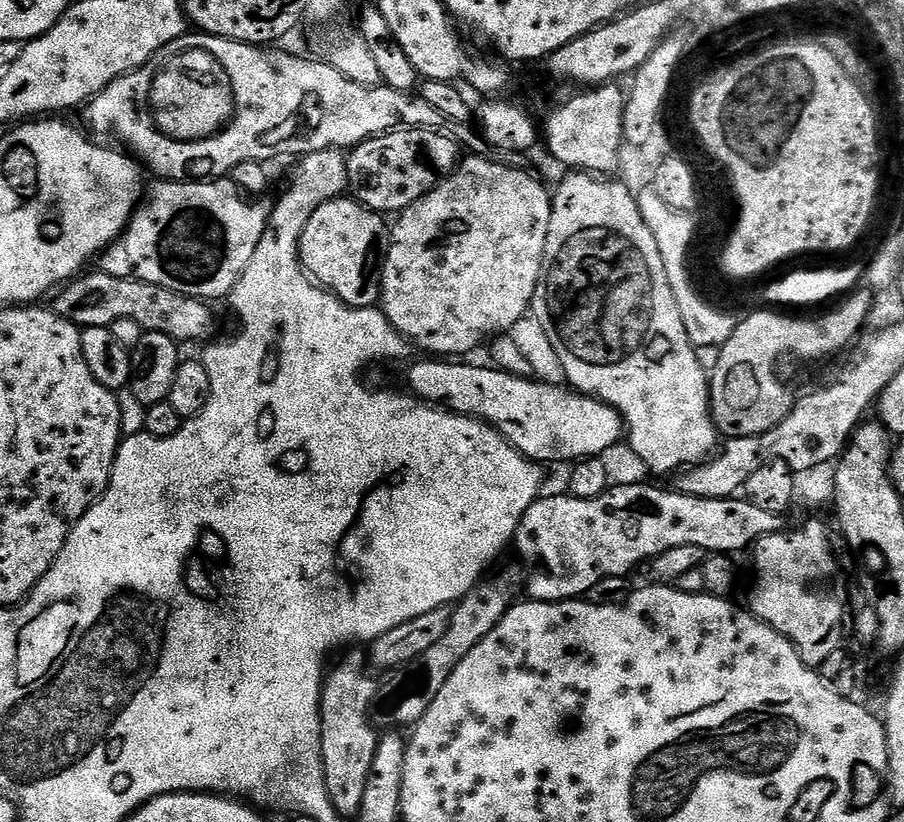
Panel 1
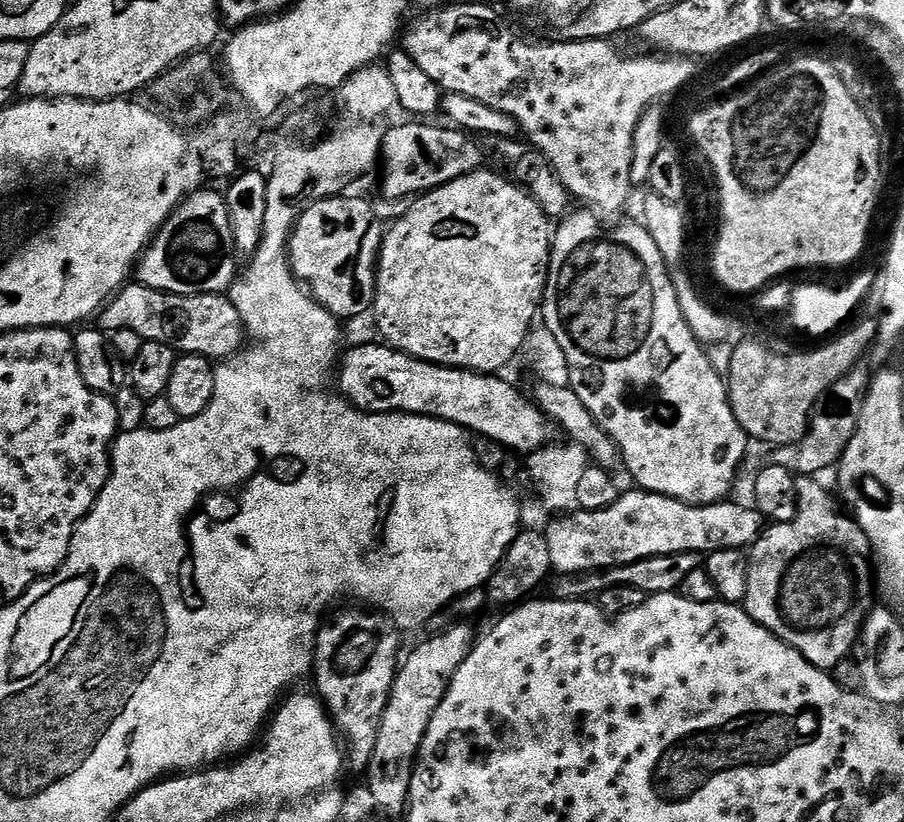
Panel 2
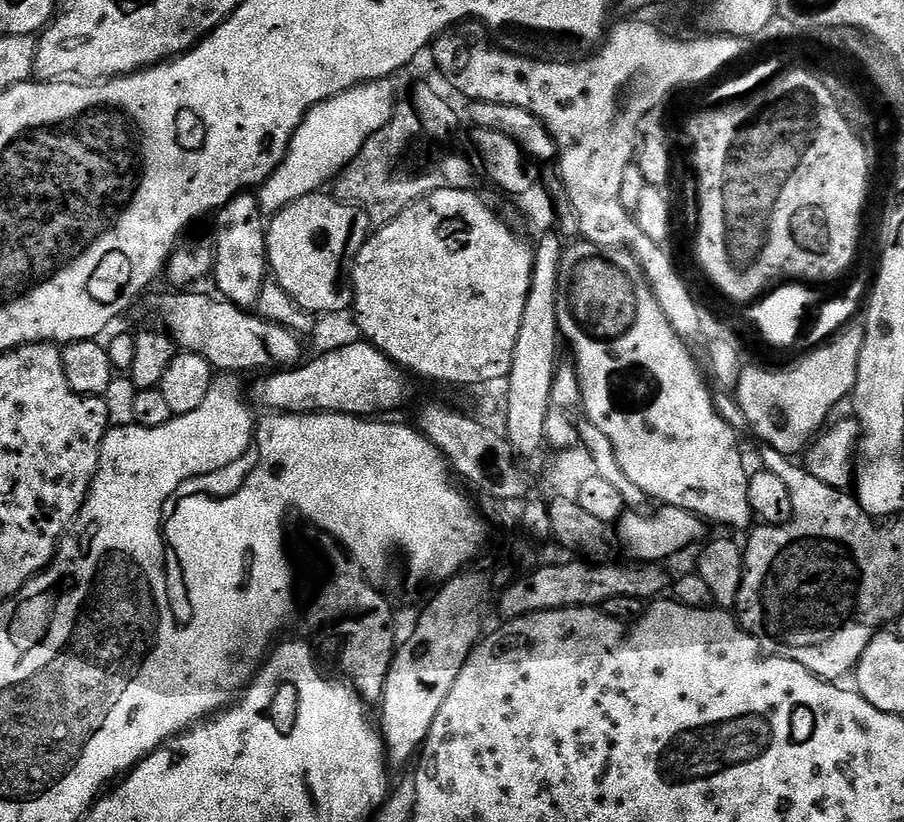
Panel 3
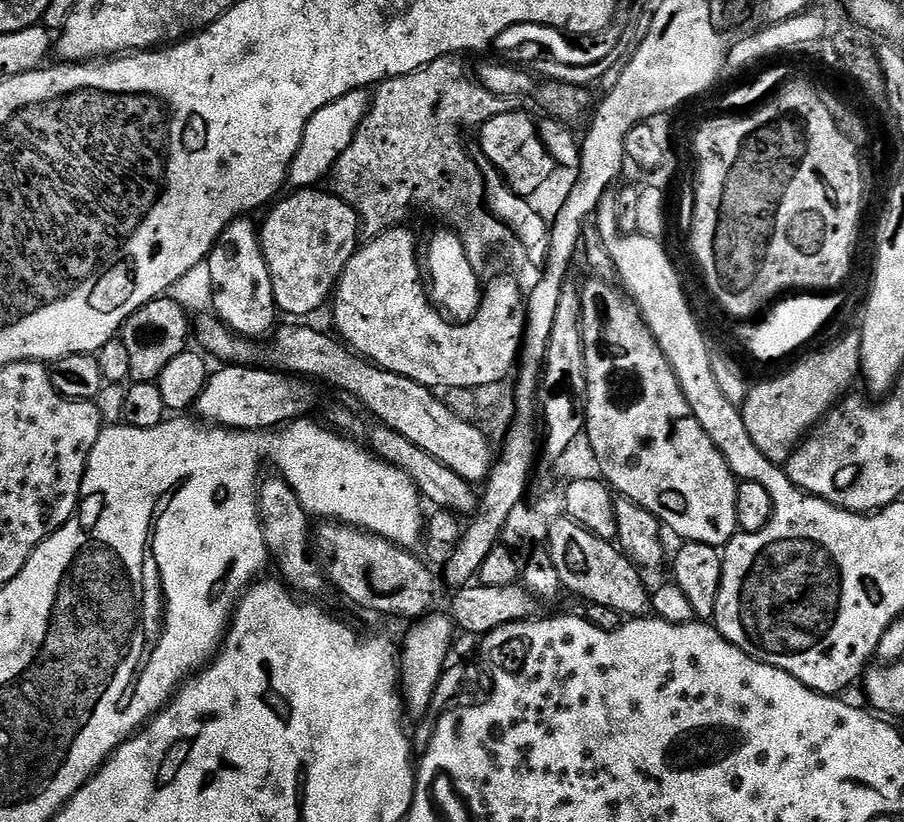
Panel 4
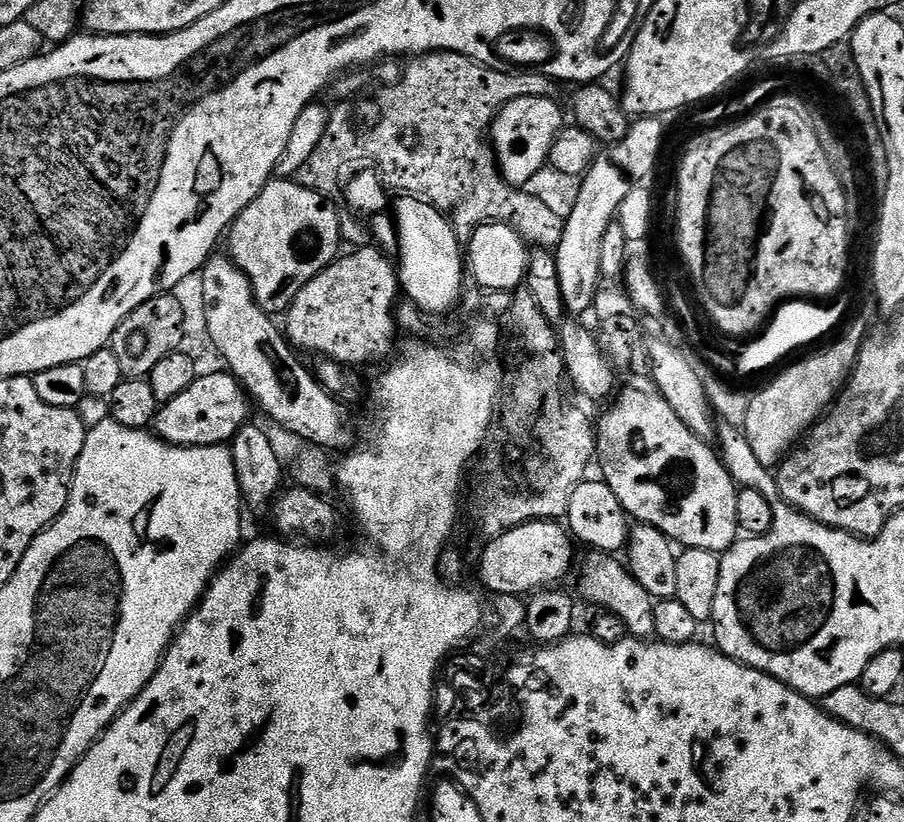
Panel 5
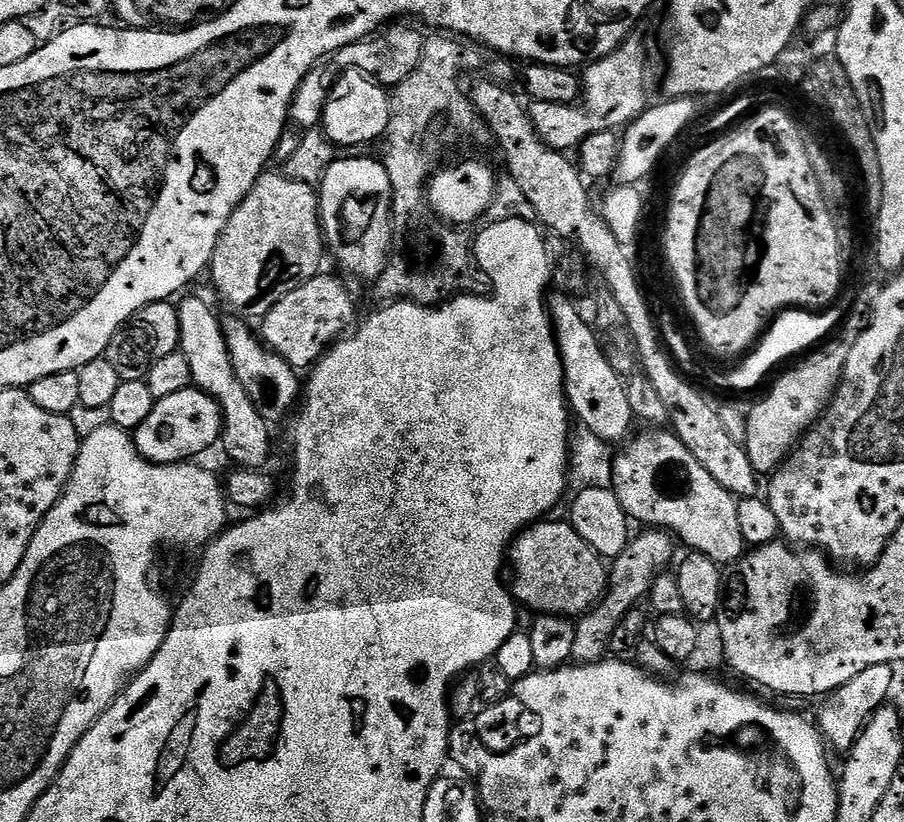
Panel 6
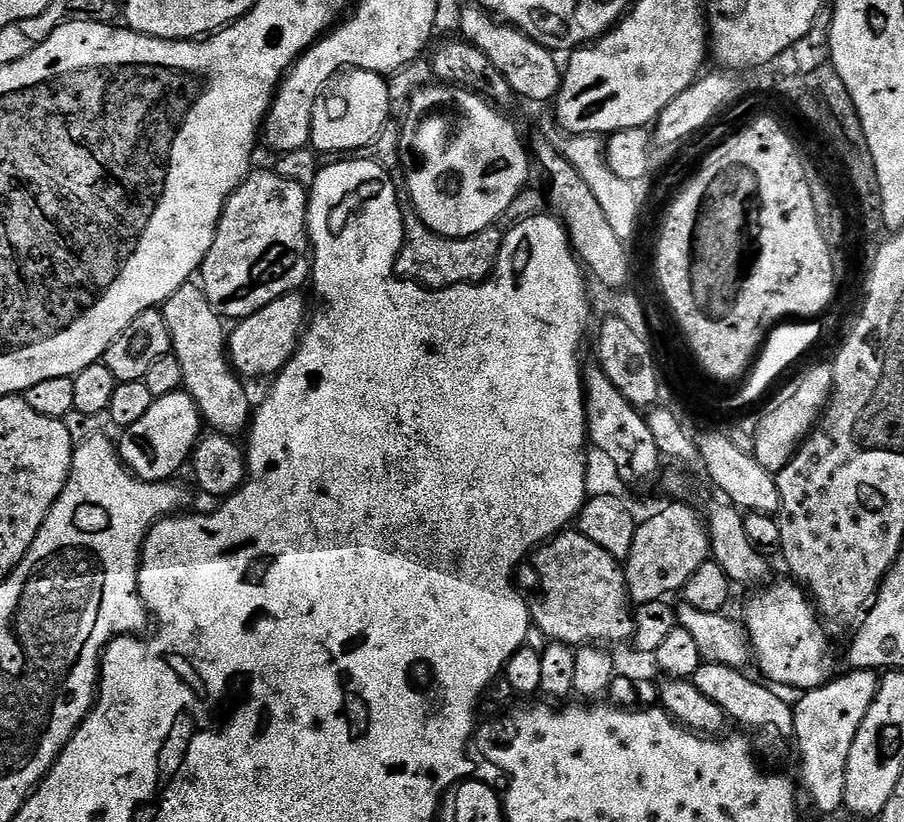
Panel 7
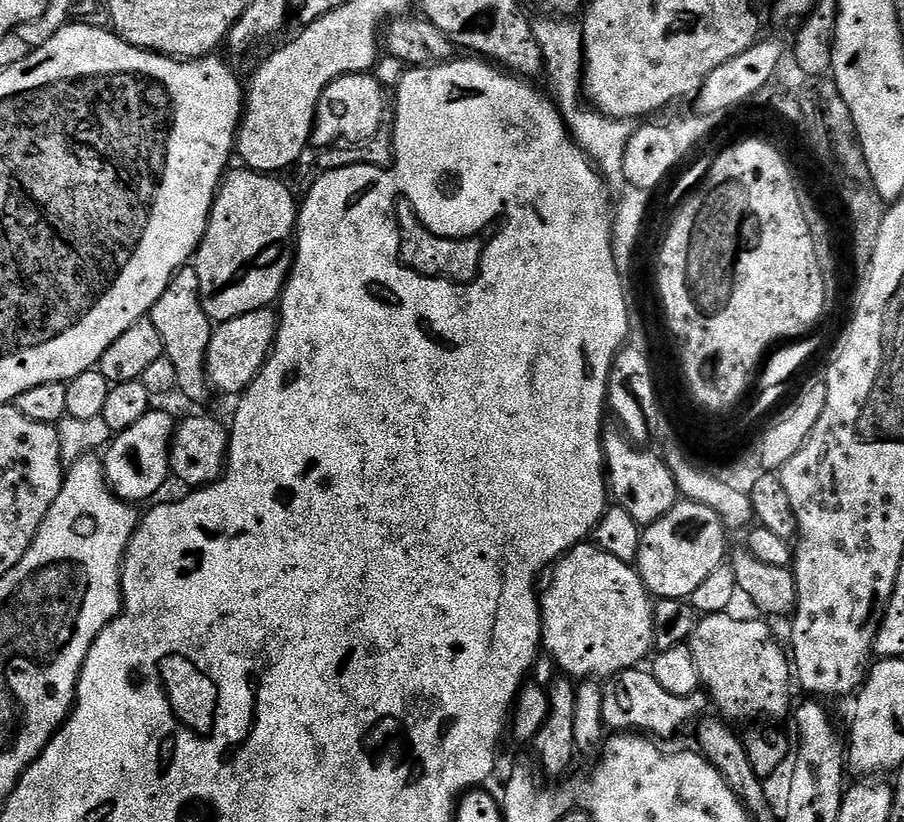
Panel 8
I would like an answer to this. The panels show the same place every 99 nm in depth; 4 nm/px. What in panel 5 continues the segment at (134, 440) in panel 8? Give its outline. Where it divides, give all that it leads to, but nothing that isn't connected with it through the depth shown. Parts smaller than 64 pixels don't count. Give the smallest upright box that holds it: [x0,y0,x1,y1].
[154,370,250,448]

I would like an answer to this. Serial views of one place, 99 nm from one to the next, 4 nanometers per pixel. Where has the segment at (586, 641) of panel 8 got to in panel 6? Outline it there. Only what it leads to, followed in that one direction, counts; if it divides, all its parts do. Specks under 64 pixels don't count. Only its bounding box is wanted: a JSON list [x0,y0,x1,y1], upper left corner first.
[510,521,608,618]

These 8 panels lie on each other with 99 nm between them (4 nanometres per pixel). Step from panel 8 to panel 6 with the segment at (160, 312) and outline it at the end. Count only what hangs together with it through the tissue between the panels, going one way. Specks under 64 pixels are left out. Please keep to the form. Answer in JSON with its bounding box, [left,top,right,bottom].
[178,295,272,470]

